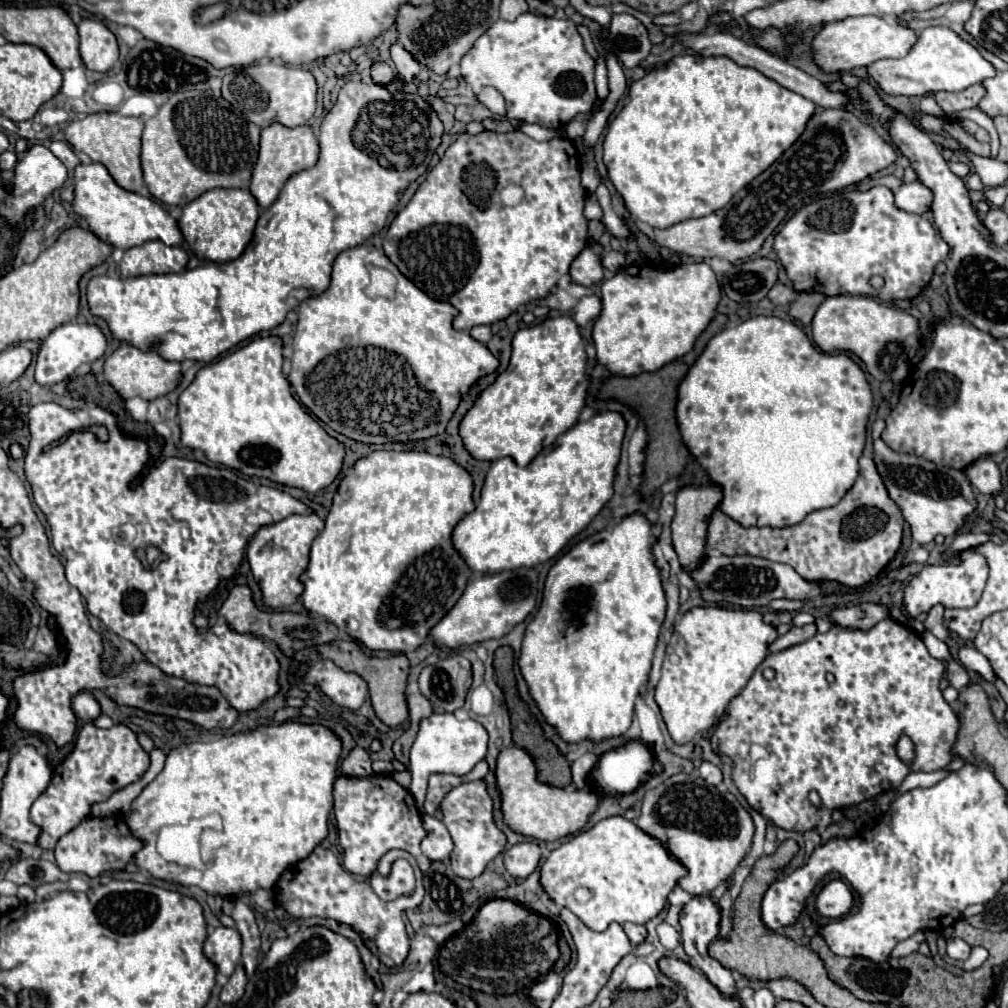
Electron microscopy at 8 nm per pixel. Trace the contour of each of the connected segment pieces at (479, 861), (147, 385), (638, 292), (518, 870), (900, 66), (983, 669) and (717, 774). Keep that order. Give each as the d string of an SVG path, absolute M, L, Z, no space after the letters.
M484 780L460 784L444 798L440 810L444 816L442 822L454 840L454 850L450 854L450 862L452 862L452 870L456 876L462 876L462 878L480 876L484 872L486 864L504 850L506 836L496 828L494 818L492 818L492 808L494 808L494 804L488 796Z
M120 344L104 362L104 378L124 400L134 396L140 396L142 400L156 400L180 384L180 364L166 362L156 352L140 352L130 344Z
M706 262L682 264L674 270L650 268L622 268L614 278L602 284L602 312L592 328L592 342L596 348L596 364L604 366L612 376L638 376L642 372L660 370L664 364L684 356L692 350L694 340L708 326L720 302L720 288L716 274Z
M520 842L504 854L504 866L514 878L526 878L538 868L540 848L532 842Z
M946 26L924 28L904 58L876 60L870 66L866 66L866 72L868 72L868 80L890 96L926 96L942 90L960 92L996 74L994 66L986 62L974 46L960 40Z
M960 652L960 662L966 670L972 670L972 672L978 672L986 682L994 684L996 676L992 672L992 666L986 662L986 656L982 656L980 652Z
M702 762L702 766L700 766L700 776L702 776L708 784L712 784L712 786L718 786L718 784L722 782L722 772L720 772L720 768L714 766L714 764L710 764L710 762Z

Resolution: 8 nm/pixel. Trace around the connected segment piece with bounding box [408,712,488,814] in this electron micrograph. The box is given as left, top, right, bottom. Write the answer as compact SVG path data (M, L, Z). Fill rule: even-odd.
M432 714L428 718L420 720L420 732L414 740L414 746L410 750L410 774L412 774L412 784L410 792L416 798L416 804L420 808L420 814L424 814L424 796L428 788L428 776L430 774L456 774L462 776L470 772L484 756L486 756L486 744L488 744L488 734L484 726L472 718L466 720L456 720L454 714Z

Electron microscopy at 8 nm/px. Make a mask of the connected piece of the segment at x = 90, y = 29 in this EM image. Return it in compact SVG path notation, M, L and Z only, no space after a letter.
M82 20L78 24L80 56L88 70L108 72L118 60L116 36L98 20Z

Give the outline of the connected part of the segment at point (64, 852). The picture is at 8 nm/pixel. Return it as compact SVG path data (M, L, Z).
M86 818L58 840L54 856L62 872L82 872L94 878L106 870L122 870L134 860L134 852L138 852L138 848L142 848L142 842L132 836L122 818Z

